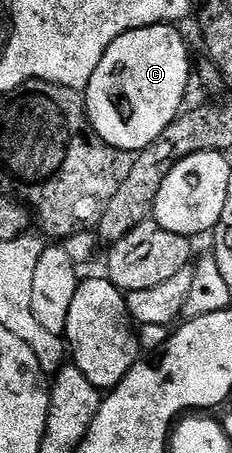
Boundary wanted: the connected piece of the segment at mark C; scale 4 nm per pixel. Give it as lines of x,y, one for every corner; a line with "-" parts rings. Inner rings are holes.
155,24
138,30
130,30
114,42
102,54
98,70
90,78
84,92
84,107
88,109
88,121
93,130
110,146
133,154
150,146
174,122
185,107
184,95
188,92
188,75
193,75
194,64
188,61
188,44
179,32
179,27
170,24

